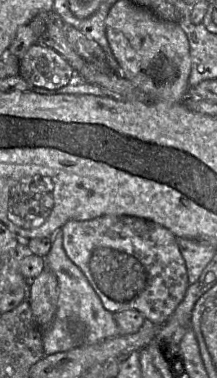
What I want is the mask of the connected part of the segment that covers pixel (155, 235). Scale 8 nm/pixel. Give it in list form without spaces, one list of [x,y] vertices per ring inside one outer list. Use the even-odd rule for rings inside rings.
[[[106,215],[92,220],[69,220],[61,228],[68,258],[83,272],[103,306],[111,313],[137,310],[162,326],[174,313],[189,287],[187,268],[177,237],[150,220]]]

